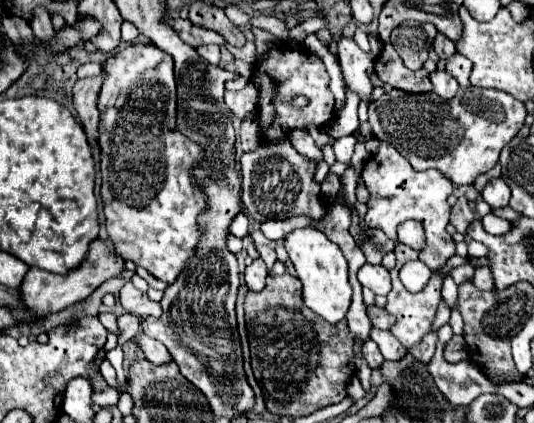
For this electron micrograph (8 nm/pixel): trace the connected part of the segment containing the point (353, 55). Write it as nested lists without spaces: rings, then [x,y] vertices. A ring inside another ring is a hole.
[[[342,35],[338,41],[338,59],[346,85],[360,95],[360,99],[370,101],[372,83],[368,79],[368,69],[374,67],[374,55],[364,53],[352,37]]]

